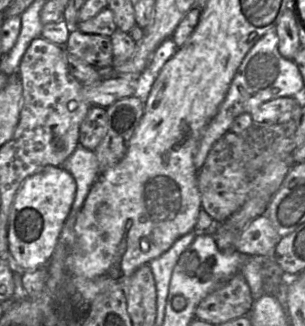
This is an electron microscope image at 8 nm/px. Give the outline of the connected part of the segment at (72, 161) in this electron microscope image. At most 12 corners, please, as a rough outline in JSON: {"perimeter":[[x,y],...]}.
{"perimeter":[[79,144],[60,167],[76,181],[77,215],[101,173],[94,151]]}

